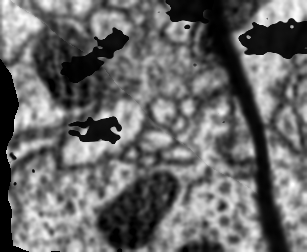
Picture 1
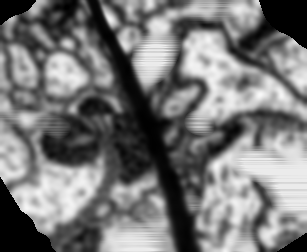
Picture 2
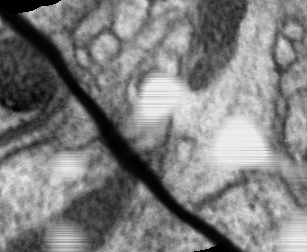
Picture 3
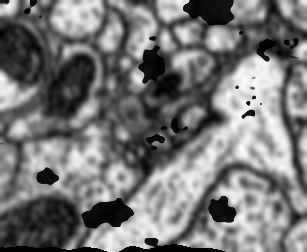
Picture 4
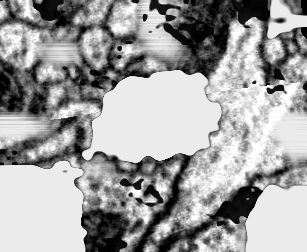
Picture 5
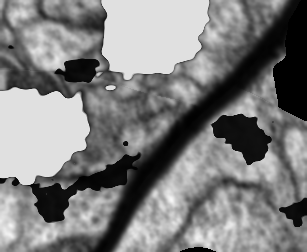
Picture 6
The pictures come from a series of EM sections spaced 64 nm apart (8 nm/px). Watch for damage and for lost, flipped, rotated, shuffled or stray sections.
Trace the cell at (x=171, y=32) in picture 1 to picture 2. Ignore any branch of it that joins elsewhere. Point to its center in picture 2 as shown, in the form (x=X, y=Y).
(x=128, y=40)

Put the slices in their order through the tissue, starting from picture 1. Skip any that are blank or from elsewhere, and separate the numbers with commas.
1, 3, 5, 6, 4, 2

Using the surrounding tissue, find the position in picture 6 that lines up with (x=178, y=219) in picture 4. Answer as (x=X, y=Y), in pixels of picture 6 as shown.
(x=165, y=234)

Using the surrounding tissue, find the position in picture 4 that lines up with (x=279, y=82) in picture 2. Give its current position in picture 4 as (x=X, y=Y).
(x=288, y=158)

